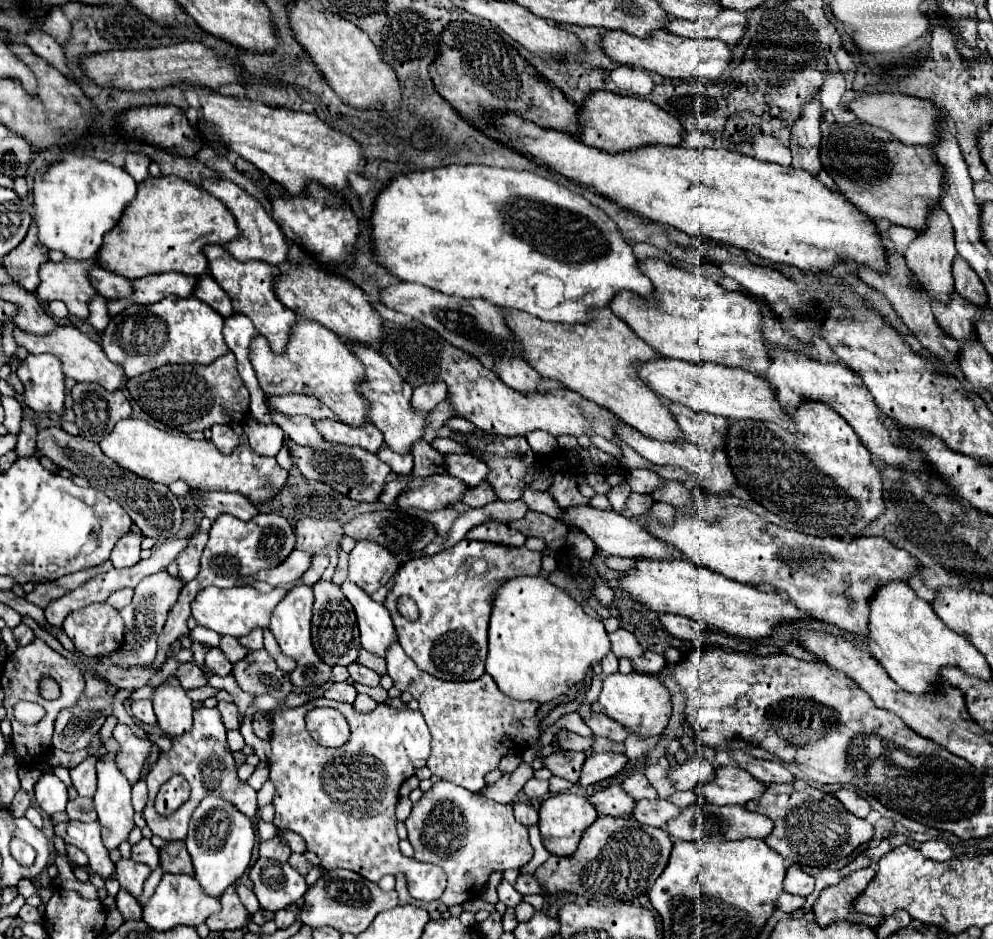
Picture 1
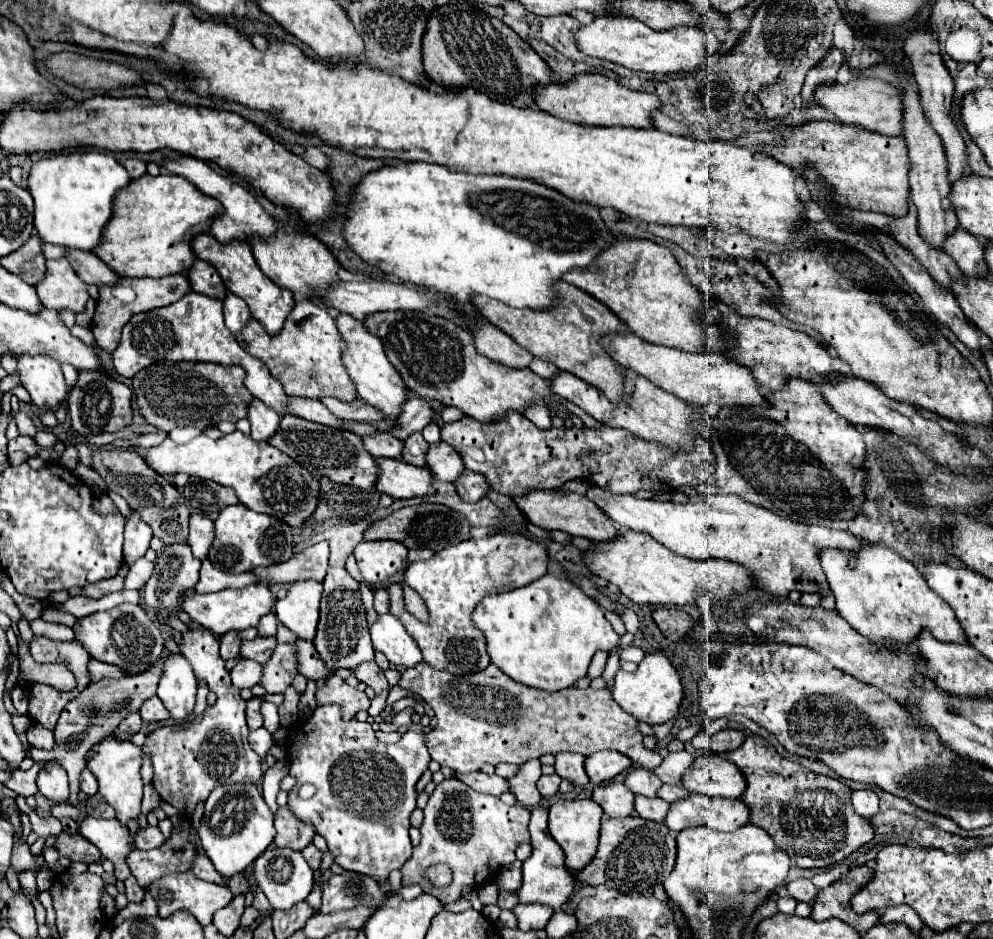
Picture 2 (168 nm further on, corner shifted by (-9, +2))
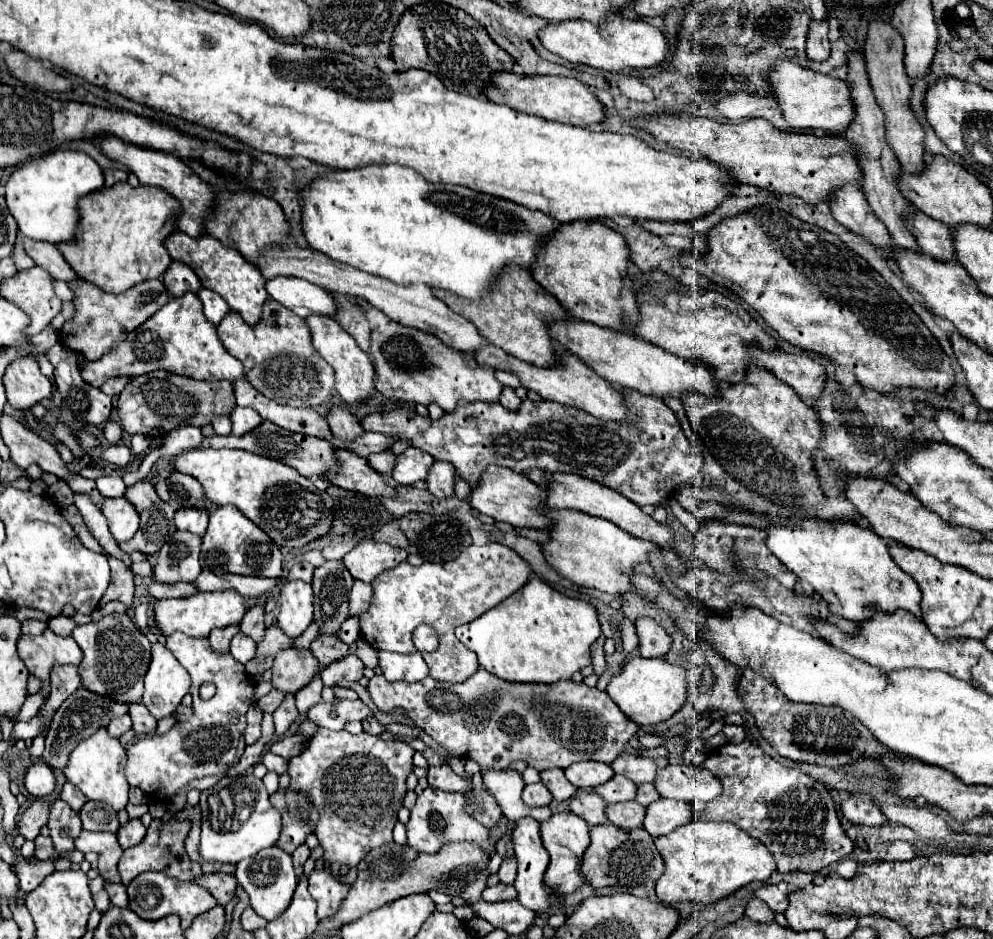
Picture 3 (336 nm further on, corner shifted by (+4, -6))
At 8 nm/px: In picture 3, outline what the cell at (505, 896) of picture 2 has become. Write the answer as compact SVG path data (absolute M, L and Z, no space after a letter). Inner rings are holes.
M504 884L484 888L484 892L482 892L484 902L506 902L506 900L514 900L514 898L516 898L514 886L504 886Z

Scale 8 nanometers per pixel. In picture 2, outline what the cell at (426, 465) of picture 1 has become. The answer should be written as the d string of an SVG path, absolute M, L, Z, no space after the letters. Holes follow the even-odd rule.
M413 434L405 440L405 458L403 462L413 464L413 466L425 466L425 452L427 452L427 442L421 434Z

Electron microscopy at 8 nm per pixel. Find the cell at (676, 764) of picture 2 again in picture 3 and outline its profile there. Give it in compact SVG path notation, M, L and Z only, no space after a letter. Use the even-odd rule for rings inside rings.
M632 754L620 756L610 766L612 766L612 770L616 774L622 774L622 776L630 778L636 784L644 784L644 782L652 784L656 780L656 772L658 772L658 766L656 766L656 762L652 758L632 756Z

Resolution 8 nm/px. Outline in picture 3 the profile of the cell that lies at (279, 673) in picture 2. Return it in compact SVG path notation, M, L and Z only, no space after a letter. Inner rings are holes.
M286 648L274 656L270 684L282 692L296 692L320 668L322 666L312 658L312 654L308 654L308 650Z

